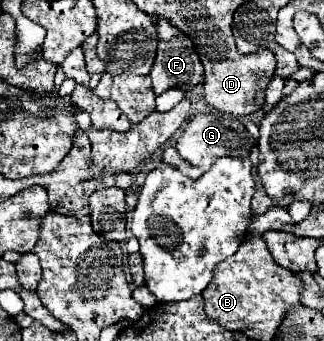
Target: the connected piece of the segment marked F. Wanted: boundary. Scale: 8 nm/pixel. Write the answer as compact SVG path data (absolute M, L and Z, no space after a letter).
M166 19L158 21L158 53L156 53L156 61L154 67L150 71L152 77L152 89L156 95L162 95L166 89L184 89L190 91L194 89L204 75L204 67L192 47L192 41L174 25L170 25Z

